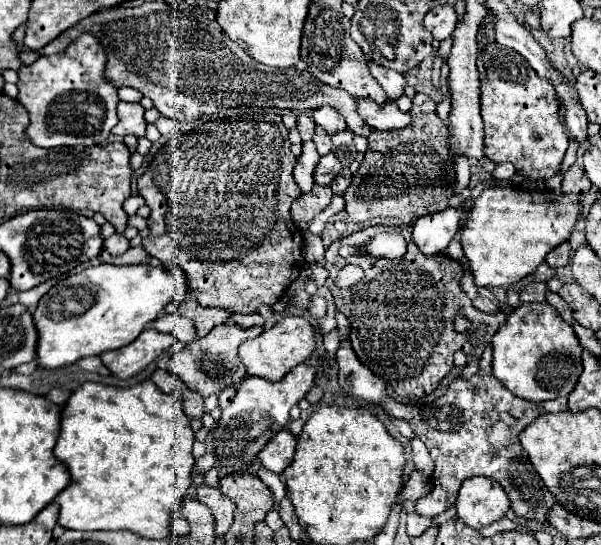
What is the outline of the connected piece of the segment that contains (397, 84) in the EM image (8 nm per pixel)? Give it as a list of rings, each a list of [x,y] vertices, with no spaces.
[[[370,61],[368,65],[370,65],[372,77],[380,83],[380,87],[386,91],[386,95],[388,95],[392,101],[396,101],[398,97],[404,95],[404,87],[406,87],[404,75],[400,75],[400,73],[396,73],[396,71],[390,71],[390,69],[384,69],[384,67],[376,65],[374,61]]]

